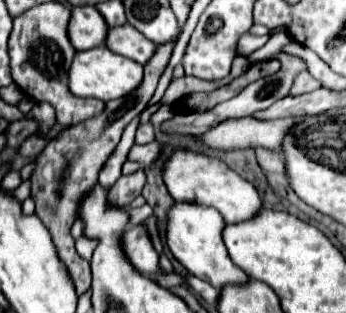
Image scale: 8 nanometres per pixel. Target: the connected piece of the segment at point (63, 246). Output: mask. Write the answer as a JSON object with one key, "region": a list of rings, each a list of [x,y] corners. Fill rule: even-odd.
{"region":[[[168,41],[166,45],[158,45],[154,57],[144,65],[142,85],[134,89],[134,93],[128,93],[126,97],[118,97],[118,101],[108,101],[106,109],[98,117],[92,117],[90,121],[82,121],[78,125],[60,131],[36,159],[38,165],[32,173],[32,197],[36,201],[36,215],[52,233],[54,247],[58,249],[58,259],[66,265],[66,271],[70,273],[70,279],[74,281],[74,289],[78,295],[82,295],[90,287],[90,263],[76,253],[74,239],[70,235],[70,229],[78,219],[78,203],[98,183],[98,173],[106,163],[106,159],[116,149],[126,125],[138,113],[142,113],[142,109],[152,99],[158,79],[170,61],[172,49],[174,49],[174,41]]]}

